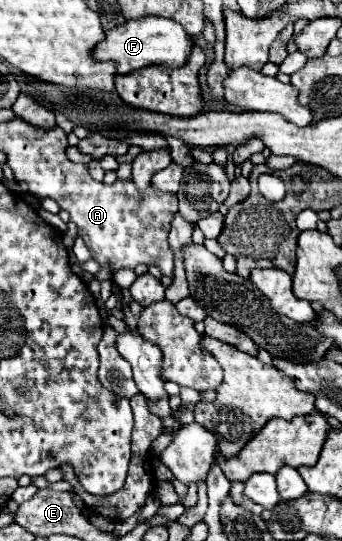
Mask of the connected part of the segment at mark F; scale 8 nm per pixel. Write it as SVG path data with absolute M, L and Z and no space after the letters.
M146 16L140 20L130 20L124 26L108 30L104 40L98 42L92 50L94 60L110 60L116 64L118 74L128 74L132 70L150 66L150 64L166 64L170 68L178 68L188 60L190 48L194 40L182 30L178 22L164 20L158 16Z

